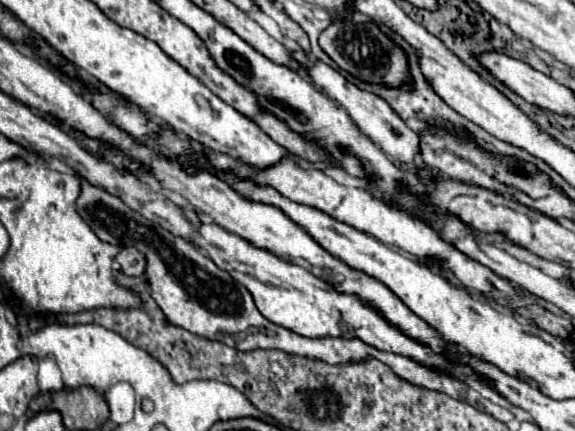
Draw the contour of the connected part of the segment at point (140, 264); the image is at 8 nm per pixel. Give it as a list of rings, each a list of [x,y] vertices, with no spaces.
[[[124,247],[118,255],[116,261],[120,263],[120,269],[124,275],[128,277],[142,277],[144,269],[146,269],[146,259],[140,251],[136,251],[134,247]]]

